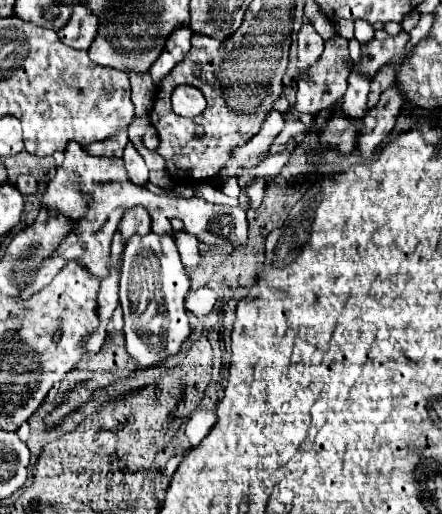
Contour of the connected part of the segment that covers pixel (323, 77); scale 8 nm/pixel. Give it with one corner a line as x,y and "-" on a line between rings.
340,35
326,41
322,61
318,61
314,69
310,69
310,77
298,79
298,97
296,97
294,111
296,113
318,113
320,109
328,109
330,105
334,105
334,101
340,101
348,85
346,79
348,79
350,67
352,67
352,59
348,55
348,41

